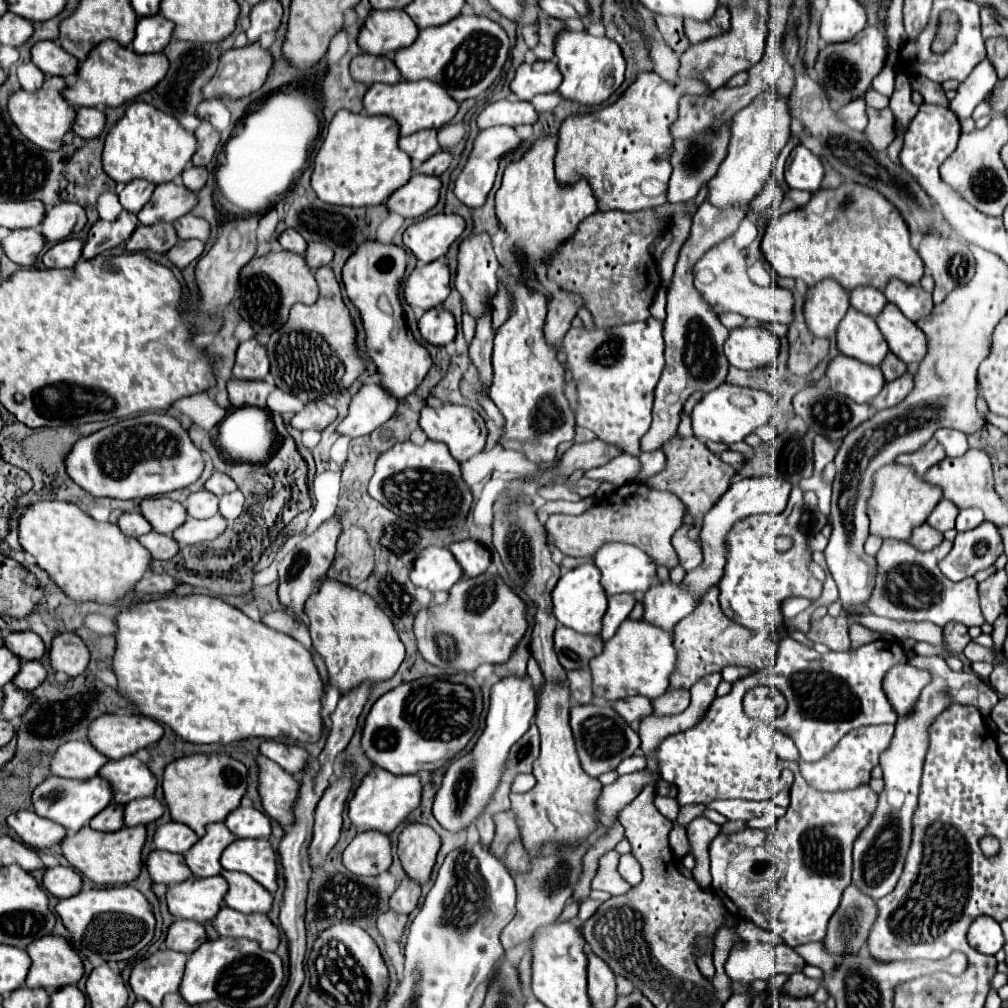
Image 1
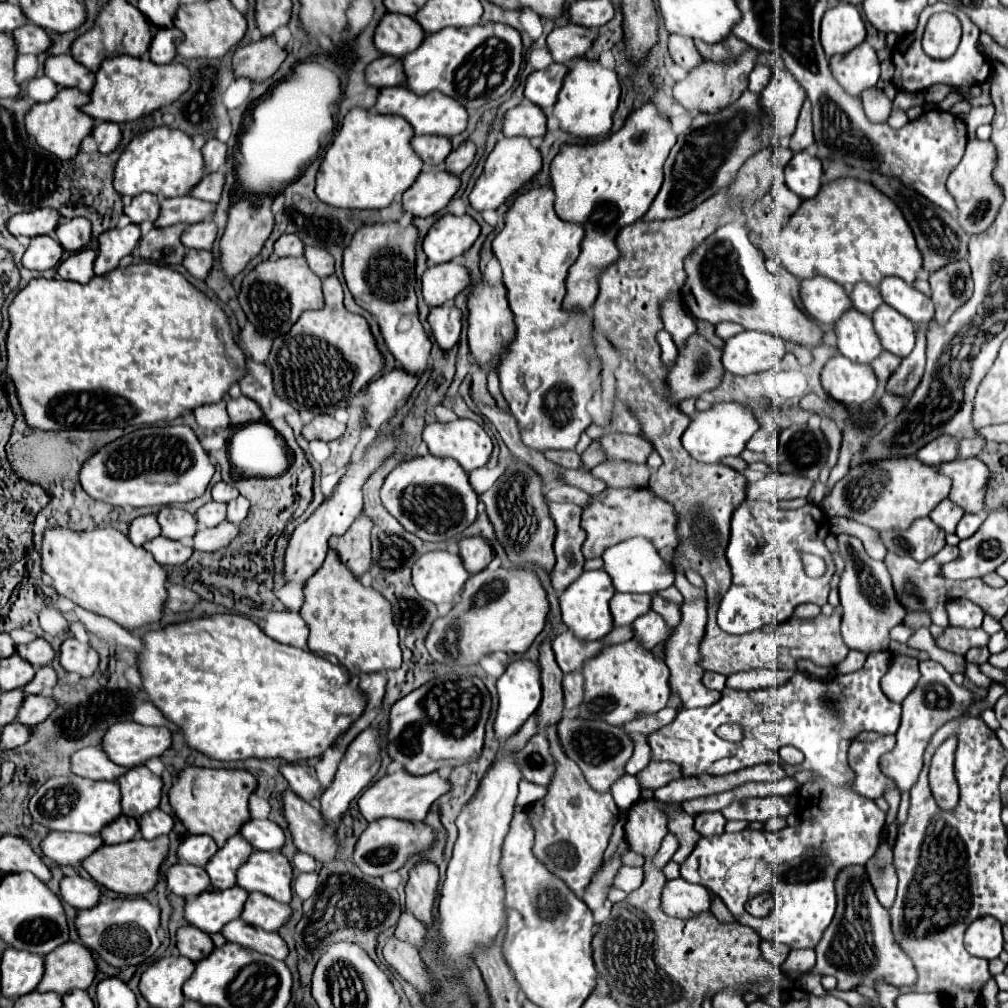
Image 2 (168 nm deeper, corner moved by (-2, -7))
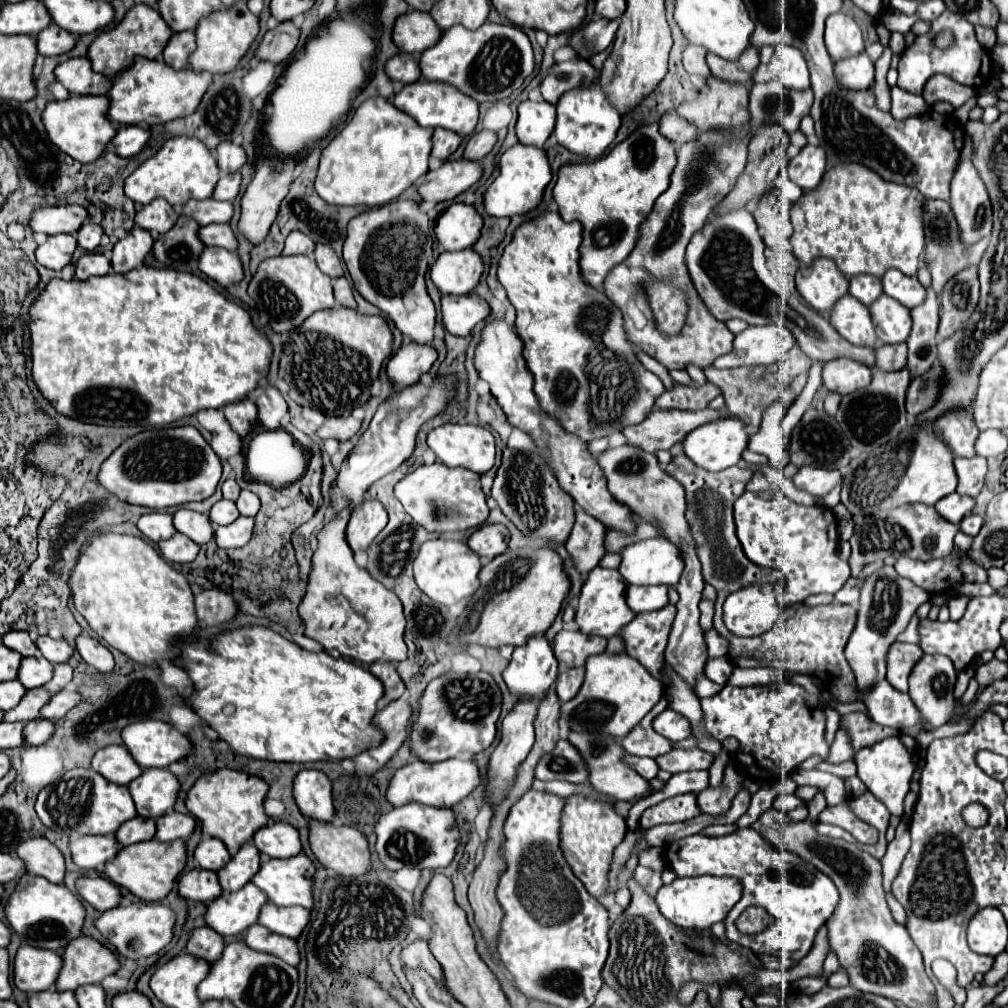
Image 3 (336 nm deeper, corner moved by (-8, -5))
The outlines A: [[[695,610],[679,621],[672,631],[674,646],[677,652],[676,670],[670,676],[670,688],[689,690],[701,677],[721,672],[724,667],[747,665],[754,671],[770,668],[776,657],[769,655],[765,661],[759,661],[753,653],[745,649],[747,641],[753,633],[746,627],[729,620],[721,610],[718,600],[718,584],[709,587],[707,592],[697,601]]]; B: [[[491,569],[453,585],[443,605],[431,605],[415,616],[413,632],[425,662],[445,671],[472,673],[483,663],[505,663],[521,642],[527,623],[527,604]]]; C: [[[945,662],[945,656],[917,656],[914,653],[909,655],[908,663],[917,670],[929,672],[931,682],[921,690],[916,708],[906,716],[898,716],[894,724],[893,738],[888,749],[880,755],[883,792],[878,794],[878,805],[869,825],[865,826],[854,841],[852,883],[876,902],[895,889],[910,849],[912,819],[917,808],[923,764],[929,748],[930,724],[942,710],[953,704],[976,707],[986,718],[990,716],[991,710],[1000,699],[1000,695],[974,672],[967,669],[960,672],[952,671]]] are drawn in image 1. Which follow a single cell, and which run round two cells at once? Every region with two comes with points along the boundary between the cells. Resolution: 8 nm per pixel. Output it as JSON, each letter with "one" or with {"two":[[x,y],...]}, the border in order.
{"A":"one","B":"one","C":"one"}

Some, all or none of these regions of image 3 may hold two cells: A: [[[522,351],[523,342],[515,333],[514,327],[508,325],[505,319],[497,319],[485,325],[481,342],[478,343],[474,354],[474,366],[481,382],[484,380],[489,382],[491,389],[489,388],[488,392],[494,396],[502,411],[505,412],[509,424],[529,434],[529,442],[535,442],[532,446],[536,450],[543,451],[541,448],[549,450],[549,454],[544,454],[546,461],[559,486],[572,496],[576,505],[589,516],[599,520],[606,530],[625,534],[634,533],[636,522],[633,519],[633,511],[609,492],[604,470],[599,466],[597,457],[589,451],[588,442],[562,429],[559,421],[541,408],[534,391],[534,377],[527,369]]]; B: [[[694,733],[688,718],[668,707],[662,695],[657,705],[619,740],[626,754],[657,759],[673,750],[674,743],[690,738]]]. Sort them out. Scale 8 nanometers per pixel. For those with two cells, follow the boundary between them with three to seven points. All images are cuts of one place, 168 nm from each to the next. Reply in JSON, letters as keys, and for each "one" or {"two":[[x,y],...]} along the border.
{"A":"one","B":{"two":[[668,707],[652,722],[652,727],[673,743]]}}

